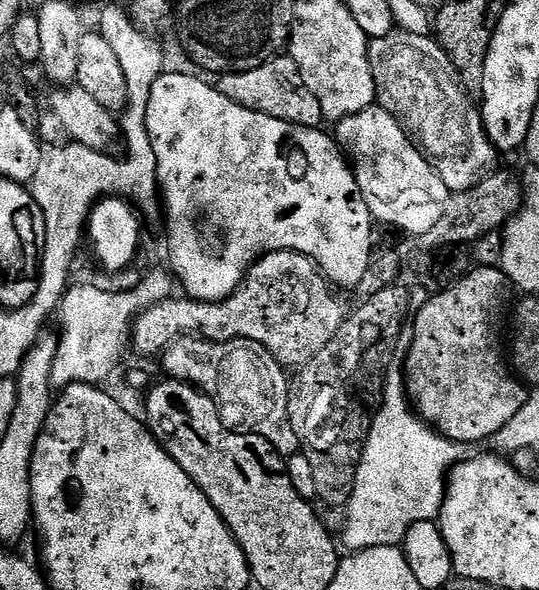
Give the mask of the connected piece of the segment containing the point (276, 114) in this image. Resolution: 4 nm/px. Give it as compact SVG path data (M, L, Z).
M288 56L274 58L272 62L263 64L251 72L220 75L219 89L223 96L235 100L235 104L243 104L243 108L263 112L263 116L271 116L275 120L283 120L296 126L317 128L322 125L323 115L319 100L315 100L315 92L307 88L299 68Z

